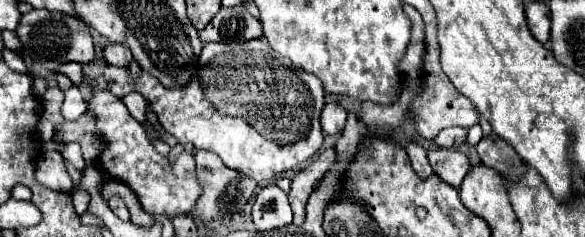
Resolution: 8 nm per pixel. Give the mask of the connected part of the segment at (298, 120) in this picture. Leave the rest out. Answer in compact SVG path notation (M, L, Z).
M251 39L245 43L207 43L199 55L197 73L185 87L163 87L147 71L133 79L129 69L111 65L105 67L105 81L107 89L117 97L123 97L131 91L141 93L155 111L161 127L177 137L181 145L191 143L195 149L217 153L229 169L255 179L259 185L275 181L285 171L307 161L323 145L319 115L325 105L325 97L321 81L315 75L293 67L293 63L277 55L277 51L273 51L265 39Z

